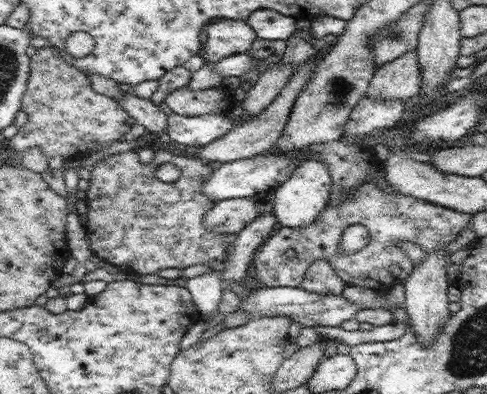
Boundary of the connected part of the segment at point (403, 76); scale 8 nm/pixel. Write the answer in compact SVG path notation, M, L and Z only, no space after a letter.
M416 50L382 64L374 70L366 90L366 98L374 102L408 102L420 94L420 70Z

